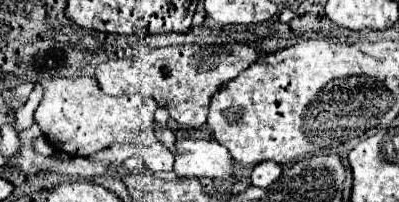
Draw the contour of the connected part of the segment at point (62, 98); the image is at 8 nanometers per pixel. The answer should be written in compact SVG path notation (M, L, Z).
M62 77L44 79L40 83L44 85L46 93L36 109L34 119L56 151L90 157L110 147L112 143L134 143L140 149L138 155L152 173L172 171L174 155L152 133L152 119L156 111L156 103L152 97L110 97L98 87L94 77Z

